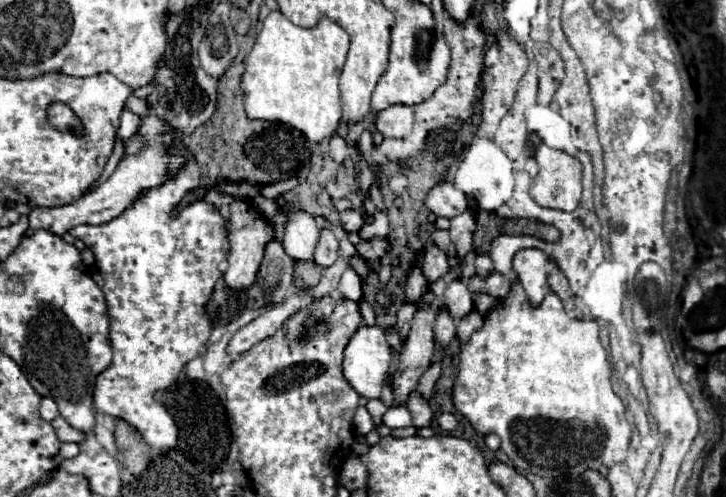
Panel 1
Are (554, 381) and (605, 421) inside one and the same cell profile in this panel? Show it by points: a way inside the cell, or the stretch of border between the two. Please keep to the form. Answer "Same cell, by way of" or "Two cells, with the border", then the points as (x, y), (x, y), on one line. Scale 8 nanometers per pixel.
Same cell, by way of (579, 402)

